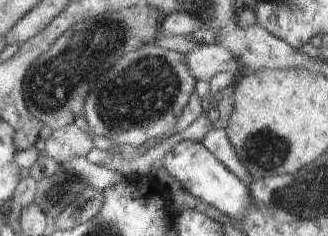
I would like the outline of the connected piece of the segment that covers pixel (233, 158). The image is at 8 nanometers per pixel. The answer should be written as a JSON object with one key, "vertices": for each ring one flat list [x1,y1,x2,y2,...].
{"vertices":[[226,128,209,129,201,142,240,178,251,178,251,172,245,168,240,156,237,156,236,148,233,148,232,140,229,140]]}

